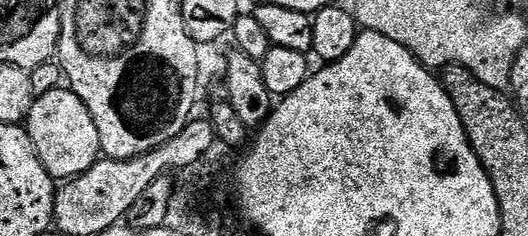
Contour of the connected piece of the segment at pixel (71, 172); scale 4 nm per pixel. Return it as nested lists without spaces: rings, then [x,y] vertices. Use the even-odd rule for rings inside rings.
[[[63,86],[50,93],[36,96],[26,120],[26,130],[36,146],[42,165],[52,175],[53,180],[67,181],[86,173],[96,160],[101,158],[98,125],[90,117],[90,109],[70,89]]]

